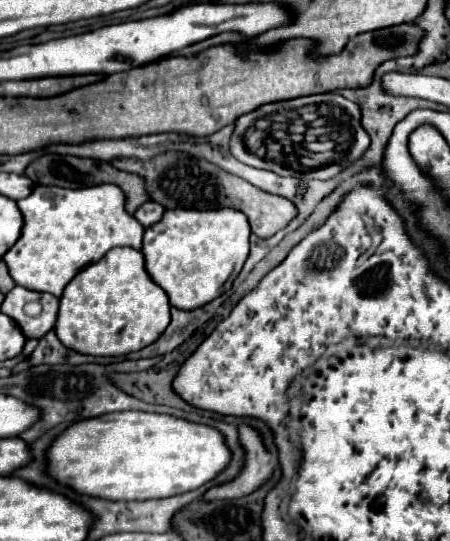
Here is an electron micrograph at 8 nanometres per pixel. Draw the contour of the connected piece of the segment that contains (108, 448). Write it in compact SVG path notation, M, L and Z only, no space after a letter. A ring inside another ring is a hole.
M114 412L90 420L80 420L68 430L64 430L48 450L48 474L58 482L68 484L80 494L100 496L106 500L150 500L168 498L200 488L202 484L214 480L230 464L230 458L232 452L224 442L222 432L212 426L174 418L170 414Z

